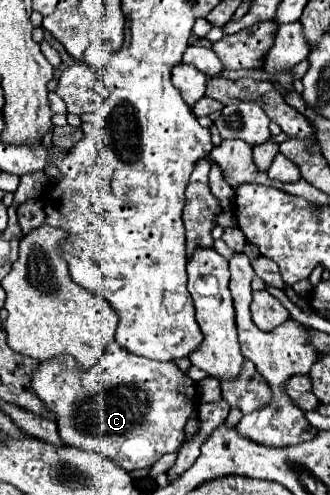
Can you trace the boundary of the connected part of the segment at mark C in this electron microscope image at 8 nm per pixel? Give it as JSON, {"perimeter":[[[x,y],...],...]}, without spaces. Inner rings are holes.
{"perimeter":[[[110,343],[104,349],[102,359],[90,371],[76,369],[76,361],[72,357],[56,357],[52,361],[40,363],[34,377],[34,389],[36,395],[42,397],[42,401],[48,405],[48,409],[60,417],[58,433],[66,445],[84,451],[96,451],[126,471],[152,467],[162,455],[178,451],[184,443],[184,427],[196,411],[198,403],[196,383],[174,363],[154,361],[128,353],[116,343]]]}

